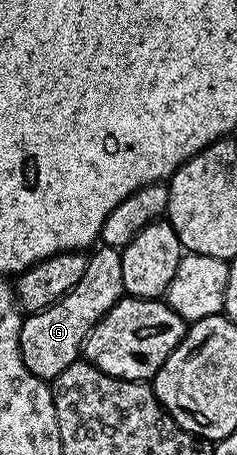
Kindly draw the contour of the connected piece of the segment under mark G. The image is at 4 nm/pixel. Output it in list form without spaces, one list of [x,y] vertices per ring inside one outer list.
[[[96,247],[88,255],[81,282],[77,282],[77,286],[73,286],[73,290],[66,292],[53,306],[32,312],[24,319],[19,335],[19,349],[25,366],[34,376],[50,382],[57,374],[61,374],[61,370],[80,359],[83,344],[93,326],[97,326],[103,315],[125,295],[121,282],[122,257],[120,249]]]

